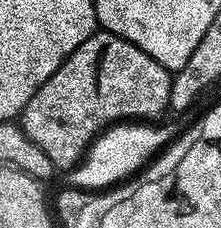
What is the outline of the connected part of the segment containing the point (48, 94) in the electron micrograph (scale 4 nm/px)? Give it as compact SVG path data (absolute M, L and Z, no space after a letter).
M97 32L91 34L75 52L65 60L30 96L30 104L18 119L20 127L50 156L50 160L58 168L72 168L80 162L89 146L104 130L116 123L130 123L133 120L156 120L159 119L163 110L169 109L168 101L170 100L170 88L172 87L172 74L158 60L146 56L142 48L130 44L124 38L119 38L107 32Z

